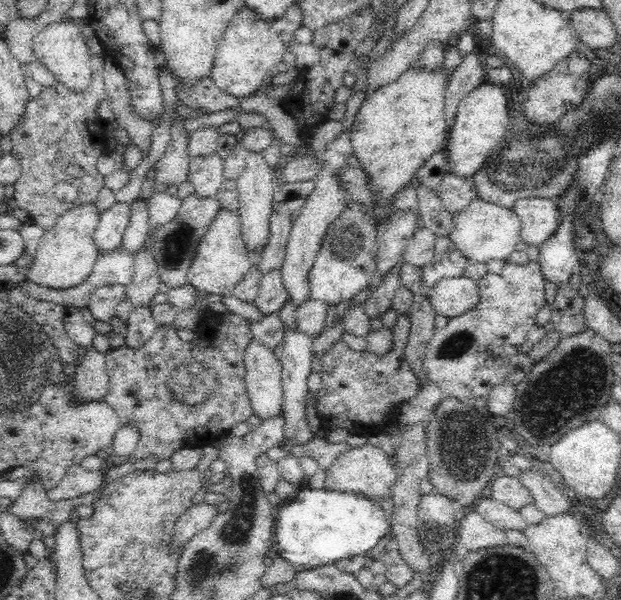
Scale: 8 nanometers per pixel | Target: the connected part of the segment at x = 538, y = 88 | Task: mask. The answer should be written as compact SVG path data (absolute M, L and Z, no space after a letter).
M570 53L569 57L559 61L554 69L538 77L531 83L525 93L523 111L527 121L531 123L557 123L561 115L569 109L579 107L586 100L587 91L591 87L590 61L583 54Z

